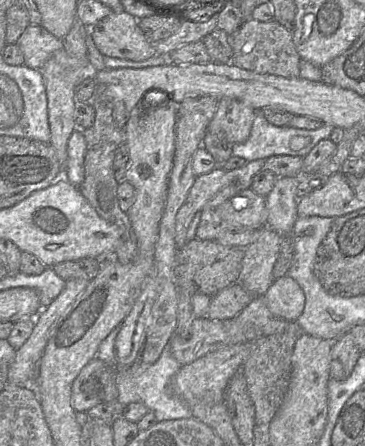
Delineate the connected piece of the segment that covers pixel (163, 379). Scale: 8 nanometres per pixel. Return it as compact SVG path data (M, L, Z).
M167 345L161 356L151 365L142 365L138 369L130 371L117 371L116 385L120 388L118 397L121 404L126 405L133 402L142 402L155 413L157 422L192 417L187 403L169 390L172 377L180 370L181 364L173 357L171 349Z

